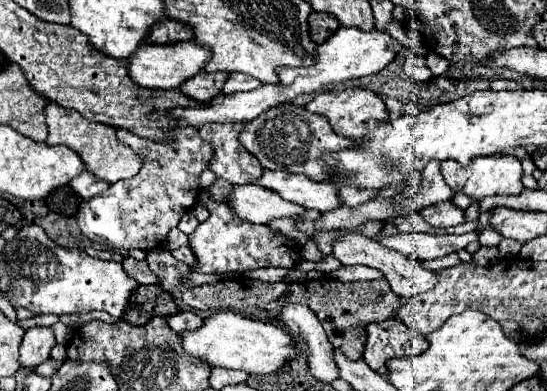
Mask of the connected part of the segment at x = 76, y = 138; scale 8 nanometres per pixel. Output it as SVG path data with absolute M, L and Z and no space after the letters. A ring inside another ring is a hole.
M48 103L44 113L46 113L46 123L48 123L48 141L46 143L72 147L76 153L80 153L80 157L90 173L106 179L108 183L116 183L122 179L130 179L140 171L142 159L128 145L124 145L116 139L114 127L102 125L102 123L92 123L92 121L84 119L78 111L66 109L58 103Z

